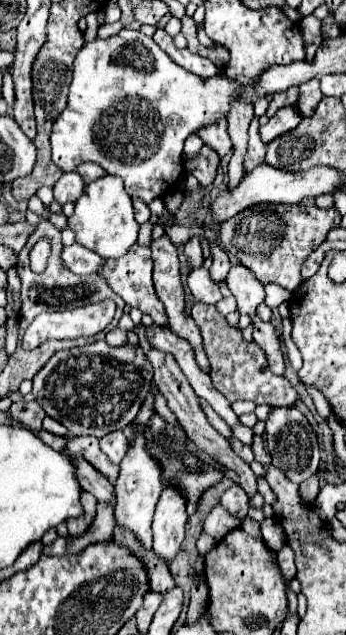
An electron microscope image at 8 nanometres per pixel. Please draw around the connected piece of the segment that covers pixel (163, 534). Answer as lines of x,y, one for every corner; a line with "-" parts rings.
163,487
153,519
153,551
163,559
173,559
185,537
187,499
177,487

